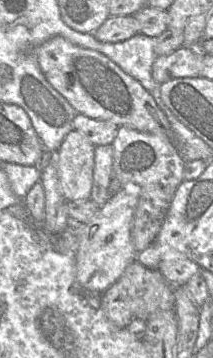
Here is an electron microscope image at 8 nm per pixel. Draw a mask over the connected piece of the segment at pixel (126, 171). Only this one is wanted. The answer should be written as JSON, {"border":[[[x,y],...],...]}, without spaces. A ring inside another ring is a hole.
{"border":[[[119,127],[112,147],[113,178],[119,180],[123,186],[132,183],[140,188],[131,227],[132,243],[139,254],[156,240],[175,192],[183,182],[186,161],[168,136],[140,132],[129,127]]]}

